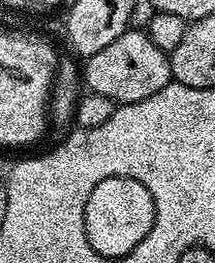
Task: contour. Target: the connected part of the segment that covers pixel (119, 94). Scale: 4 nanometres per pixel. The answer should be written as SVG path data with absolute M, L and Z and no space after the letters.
M125 30L119 40L111 40L103 52L95 52L83 62L83 86L90 94L107 96L115 104L147 100L147 96L155 96L159 88L163 88L172 79L169 67L169 55L151 41L144 30Z

